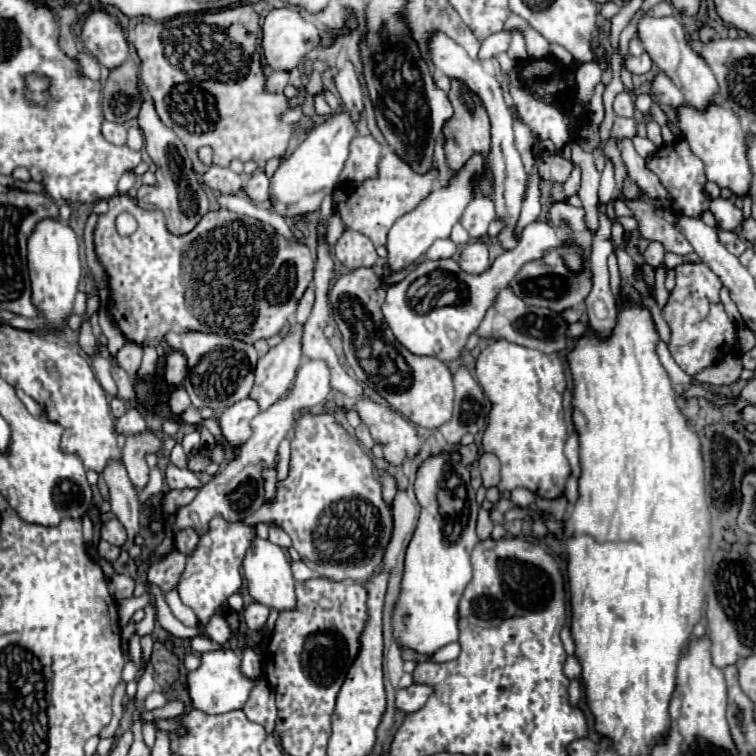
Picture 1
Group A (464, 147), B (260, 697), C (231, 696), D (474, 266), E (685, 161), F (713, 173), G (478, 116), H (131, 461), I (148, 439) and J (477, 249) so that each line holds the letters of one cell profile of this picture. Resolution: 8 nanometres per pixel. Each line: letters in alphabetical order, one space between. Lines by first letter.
A G
B
C
D J
E
F
H I

